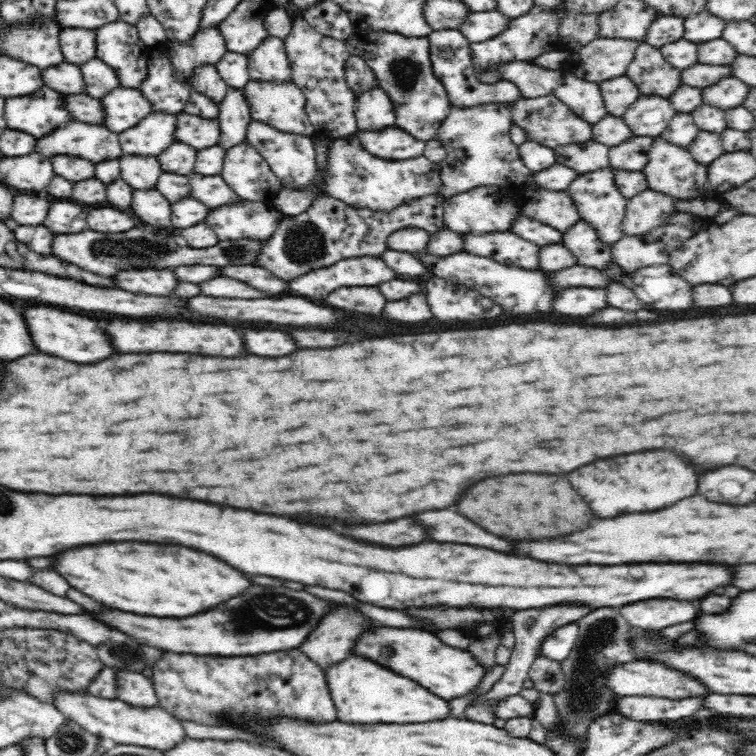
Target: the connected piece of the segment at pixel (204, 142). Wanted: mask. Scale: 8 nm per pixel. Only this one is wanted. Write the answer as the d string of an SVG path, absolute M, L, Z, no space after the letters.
M186 112L176 114L176 141L192 146L197 151L218 145L220 125L218 118L206 119Z

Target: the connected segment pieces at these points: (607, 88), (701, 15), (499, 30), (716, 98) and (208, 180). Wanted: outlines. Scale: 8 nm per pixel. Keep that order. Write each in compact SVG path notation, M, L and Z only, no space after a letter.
M618 76L602 82L602 96L606 110L614 116L622 116L630 108L630 104L638 100L641 93L638 85L628 76Z
M698 12L684 19L684 40L692 43L706 43L722 37L727 21L708 12Z
M498 9L471 12L457 29L472 44L485 42L504 33L511 18L500 13Z
M724 78L704 90L704 102L722 110L740 106L750 92L750 85L738 78Z
M192 173L188 175L188 182L190 183L190 196L206 204L206 206L210 206L210 208L243 202L243 198L240 198L228 186L221 174L202 176L198 173Z

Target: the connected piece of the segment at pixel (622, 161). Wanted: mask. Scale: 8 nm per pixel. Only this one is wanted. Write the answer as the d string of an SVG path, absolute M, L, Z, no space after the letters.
M634 136L626 142L610 148L610 164L616 170L643 171L648 164L650 146L653 139L650 136Z

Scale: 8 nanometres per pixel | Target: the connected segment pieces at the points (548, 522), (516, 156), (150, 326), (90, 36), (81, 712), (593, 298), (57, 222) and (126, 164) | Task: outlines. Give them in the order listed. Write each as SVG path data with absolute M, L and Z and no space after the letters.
M530 472L486 478L468 488L464 496L456 502L456 508L460 514L476 522L486 532L518 540L540 540L570 534L578 528L584 528L594 518L588 504L574 492L566 478Z
M488 103L470 108L450 108L450 114L443 120L435 135L446 150L446 157L439 164L443 184L440 195L448 199L480 185L496 185L498 188L532 187L534 173L523 164L519 146L510 136L513 125L512 111L504 104Z
M116 318L106 326L110 342L120 352L190 352L190 354L210 354L210 356L244 356L242 336L230 326L212 326L212 324L194 324L180 320L132 320Z
M61 28L60 47L65 61L82 65L96 57L96 32L84 28Z
M54 690L53 705L70 721L77 722L100 738L112 738L116 744L132 744L167 751L186 738L181 719L160 706L136 707L116 698L105 699L86 691Z
M570 288L562 290L554 300L554 310L568 316L588 316L606 306L602 288Z
M50 202L50 212L44 220L44 226L48 226L52 232L80 232L82 228L88 228L86 224L86 210L72 202Z
M122 155L119 158L122 178L134 190L152 190L163 170L155 156Z

